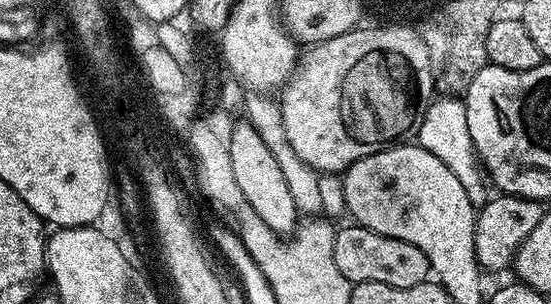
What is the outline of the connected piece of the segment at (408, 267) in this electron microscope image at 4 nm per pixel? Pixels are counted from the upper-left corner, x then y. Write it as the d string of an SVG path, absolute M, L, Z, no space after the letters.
M358 224L350 225L344 230L336 229L333 240L333 260L337 260L337 268L341 268L341 276L345 276L353 284L376 282L393 284L393 288L413 288L413 284L428 281L432 269L421 248L405 240L381 236Z

